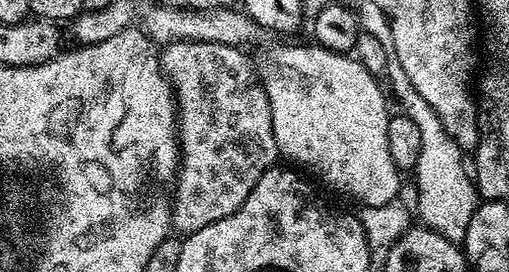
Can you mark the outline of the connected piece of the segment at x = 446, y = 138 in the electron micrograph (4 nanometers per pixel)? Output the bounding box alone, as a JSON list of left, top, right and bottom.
[386,59,478,241]

